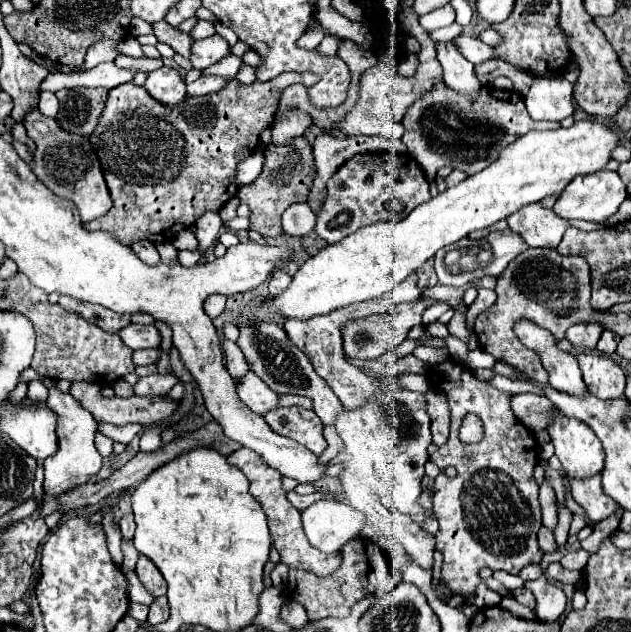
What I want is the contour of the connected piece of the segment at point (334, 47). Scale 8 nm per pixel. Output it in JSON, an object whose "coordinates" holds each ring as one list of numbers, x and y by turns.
{"coordinates":[[326,35,326,37,322,39,318,51,324,53,324,55,334,55,334,53,338,51,338,47,340,47,340,41,344,41,344,39,342,39,342,37,334,37,334,35]]}

